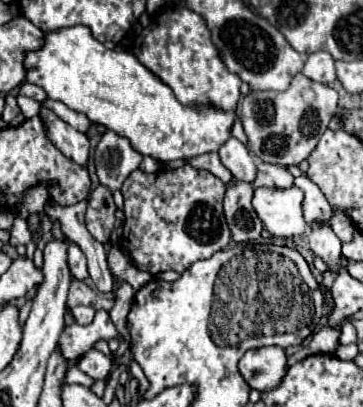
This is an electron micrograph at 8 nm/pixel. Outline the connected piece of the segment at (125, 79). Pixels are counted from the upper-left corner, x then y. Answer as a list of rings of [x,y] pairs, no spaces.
[[[85,25],[63,27],[57,31],[43,33],[43,45],[35,51],[25,53],[23,67],[25,67],[25,81],[39,85],[51,99],[61,101],[69,109],[87,115],[93,123],[101,123],[107,129],[115,131],[117,135],[127,137],[133,149],[141,151],[143,155],[151,155],[161,163],[173,159],[197,157],[209,151],[219,151],[219,147],[231,137],[229,129],[237,119],[235,113],[229,115],[227,111],[217,111],[213,107],[191,109],[177,103],[173,91],[169,91],[169,87],[161,83],[161,79],[157,79],[147,67],[143,67],[133,53],[107,49],[91,35],[89,27]]]

